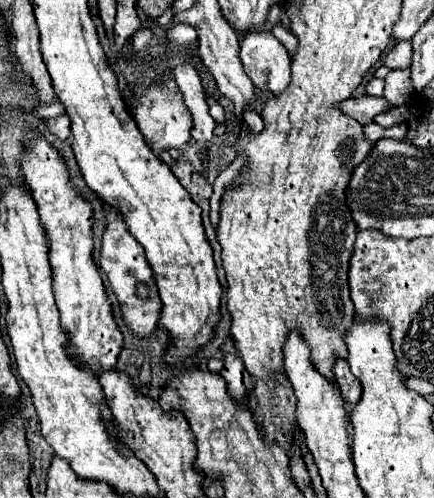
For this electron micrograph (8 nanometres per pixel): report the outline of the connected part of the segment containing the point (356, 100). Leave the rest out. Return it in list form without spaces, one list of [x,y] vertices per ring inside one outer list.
[[[364,95],[364,97],[352,97],[350,101],[346,99],[346,103],[338,107],[340,111],[346,111],[346,115],[354,117],[358,123],[370,123],[378,113],[384,113],[390,105],[384,97]]]

